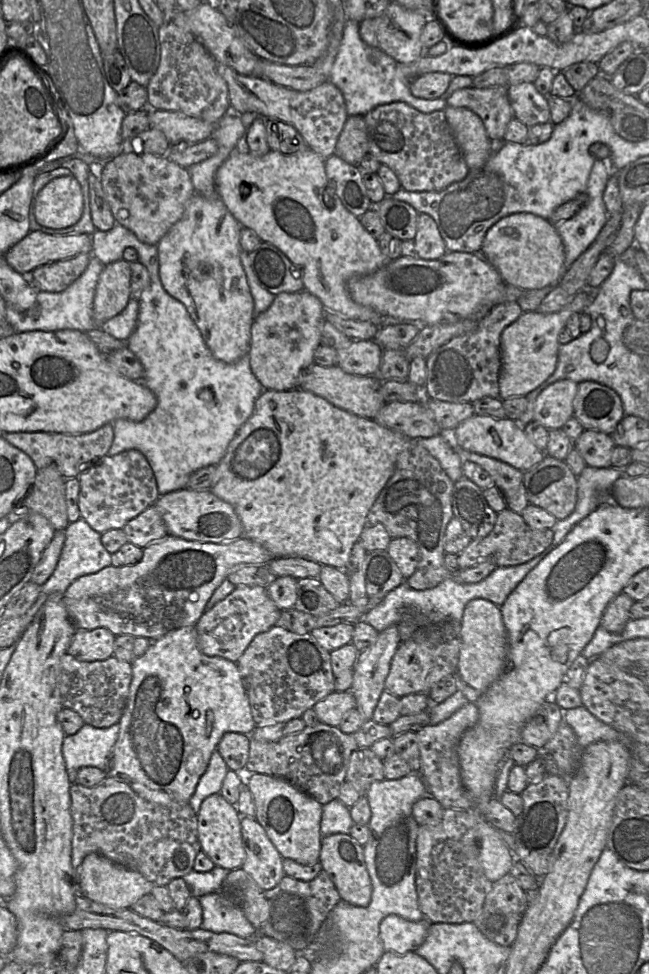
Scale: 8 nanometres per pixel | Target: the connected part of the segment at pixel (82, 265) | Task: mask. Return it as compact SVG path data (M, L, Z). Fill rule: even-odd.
M80 253L72 258L45 264L30 273L29 281L39 291L62 292L82 275L91 257L92 253Z

